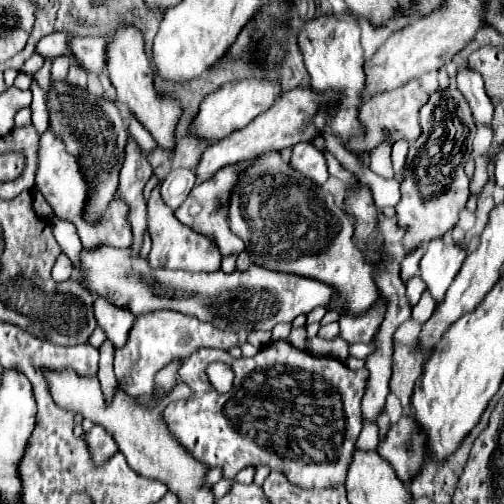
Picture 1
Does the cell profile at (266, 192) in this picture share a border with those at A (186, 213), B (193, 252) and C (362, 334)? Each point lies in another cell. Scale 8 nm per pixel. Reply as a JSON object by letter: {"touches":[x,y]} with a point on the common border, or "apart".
{"A":{"touches":[229,208]},"B":"apart","C":{"touches":[362,312]}}

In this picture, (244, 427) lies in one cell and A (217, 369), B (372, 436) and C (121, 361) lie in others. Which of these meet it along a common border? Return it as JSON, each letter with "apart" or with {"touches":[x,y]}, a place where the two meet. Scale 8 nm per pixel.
{"A":{"touches":[214,386]},"B":{"touches":[360,432]},"C":{"touches":[204,347]}}

